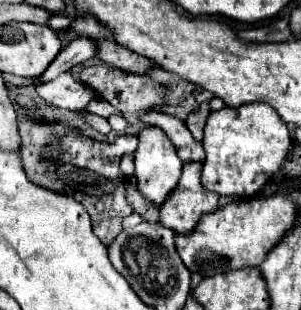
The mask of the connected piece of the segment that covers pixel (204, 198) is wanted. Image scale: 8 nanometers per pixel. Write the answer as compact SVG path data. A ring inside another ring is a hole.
M187 163L177 187L160 207L160 223L175 233L191 233L201 215L217 207L217 193L209 193L201 185L201 165Z

